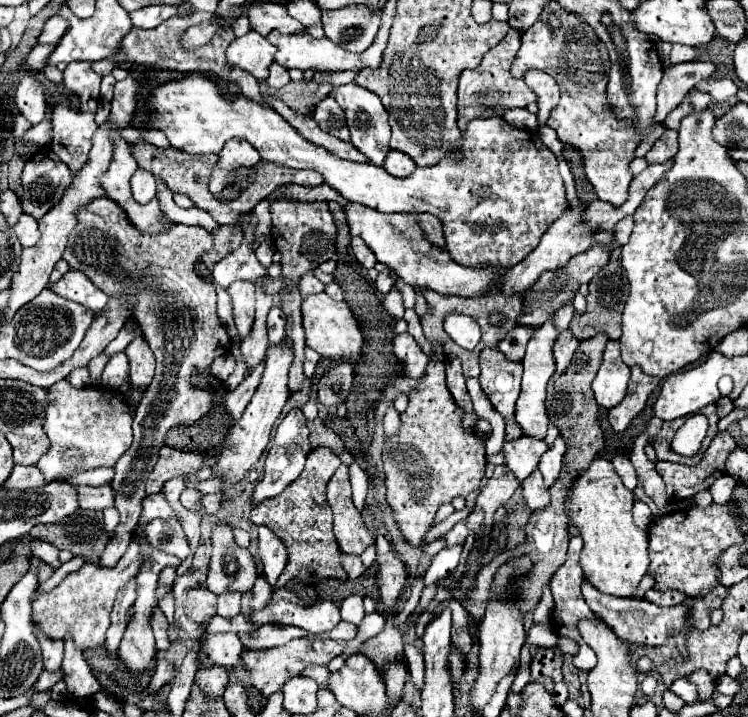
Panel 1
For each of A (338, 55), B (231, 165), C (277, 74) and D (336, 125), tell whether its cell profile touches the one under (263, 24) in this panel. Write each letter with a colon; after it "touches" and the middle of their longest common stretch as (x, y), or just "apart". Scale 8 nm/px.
A: touches (285, 33)
B: apart
C: apart
D: apart

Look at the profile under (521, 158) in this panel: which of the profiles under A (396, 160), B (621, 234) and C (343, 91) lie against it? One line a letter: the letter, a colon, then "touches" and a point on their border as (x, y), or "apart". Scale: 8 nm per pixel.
A: touches (397, 176)
B: apart
C: touches (375, 164)

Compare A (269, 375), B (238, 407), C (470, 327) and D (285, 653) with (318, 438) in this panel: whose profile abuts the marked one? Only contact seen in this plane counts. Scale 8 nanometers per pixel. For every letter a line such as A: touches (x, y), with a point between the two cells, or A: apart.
A: apart
B: apart
C: apart
D: apart

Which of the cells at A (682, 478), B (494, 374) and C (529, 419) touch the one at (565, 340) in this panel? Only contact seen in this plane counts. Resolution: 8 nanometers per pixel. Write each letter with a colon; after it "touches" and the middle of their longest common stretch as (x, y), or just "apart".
A: apart
B: apart
C: touches (553, 353)

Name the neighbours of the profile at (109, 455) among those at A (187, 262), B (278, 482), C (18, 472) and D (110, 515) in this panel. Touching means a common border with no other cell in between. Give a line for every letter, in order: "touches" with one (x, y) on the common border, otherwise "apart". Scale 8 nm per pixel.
A: touches (131, 443)
B: apart
C: touches (42, 473)
D: apart

